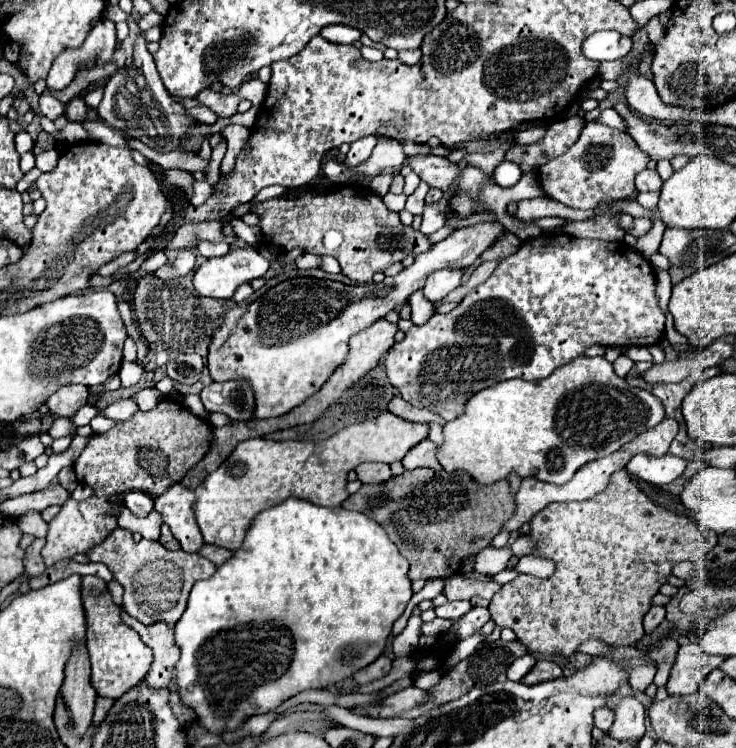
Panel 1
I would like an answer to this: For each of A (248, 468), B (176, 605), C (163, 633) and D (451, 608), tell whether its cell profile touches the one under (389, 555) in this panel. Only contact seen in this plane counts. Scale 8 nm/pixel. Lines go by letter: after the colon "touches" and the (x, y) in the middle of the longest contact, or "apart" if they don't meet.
A: touches (279, 503)
B: touches (189, 595)
C: touches (177, 646)
D: apart

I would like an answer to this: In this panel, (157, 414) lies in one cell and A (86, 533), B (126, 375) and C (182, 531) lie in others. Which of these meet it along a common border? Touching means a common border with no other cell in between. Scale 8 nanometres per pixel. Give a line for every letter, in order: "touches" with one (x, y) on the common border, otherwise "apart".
A: touches (101, 495)
B: apart
C: touches (162, 493)

